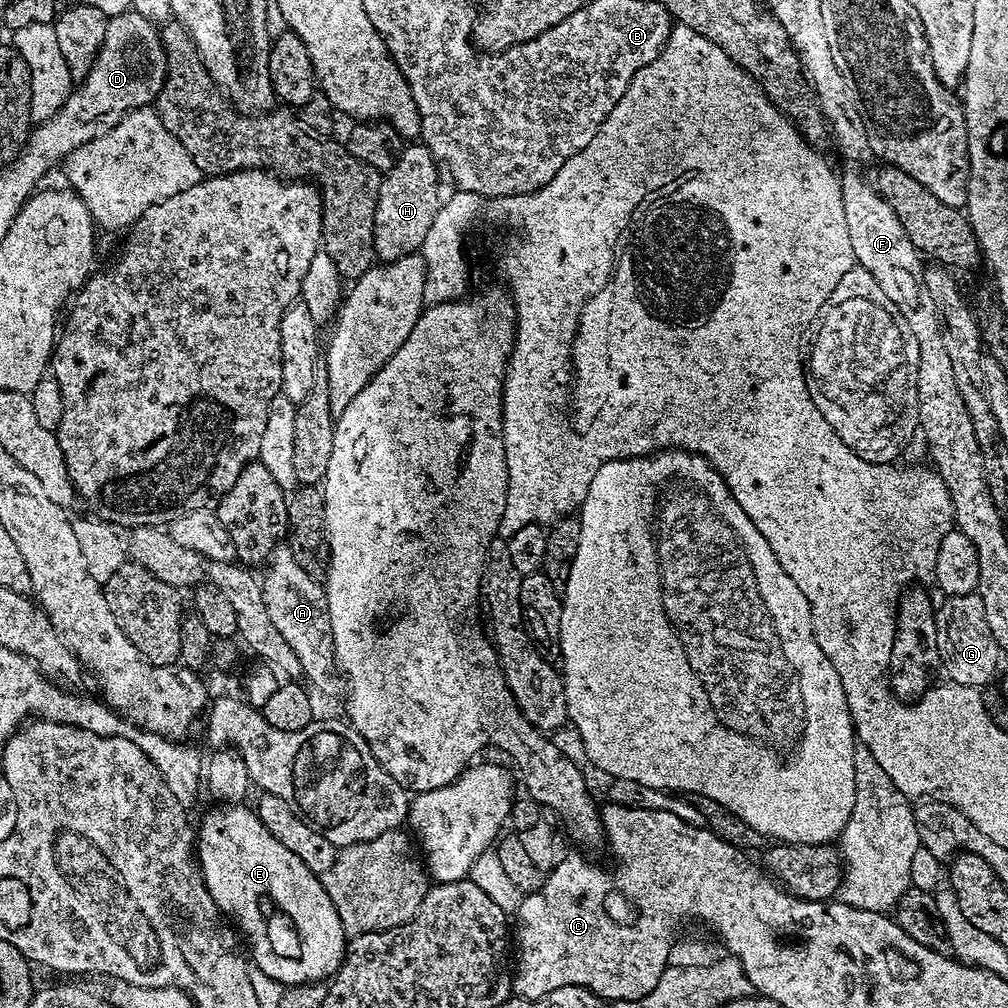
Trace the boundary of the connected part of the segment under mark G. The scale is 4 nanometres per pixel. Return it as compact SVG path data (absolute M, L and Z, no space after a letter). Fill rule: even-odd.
M976 593L949 596L944 605L936 608L936 629L938 630L938 654L940 668L953 684L983 689L992 679L995 681L996 667L1002 653L990 626L986 626L986 610L982 610L982 598Z

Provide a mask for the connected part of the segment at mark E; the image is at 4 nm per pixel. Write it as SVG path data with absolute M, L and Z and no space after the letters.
M240 802L216 806L220 808L210 809L204 821L198 824L194 851L206 890L210 890L210 898L214 898L220 911L238 929L239 935L248 939L247 951L251 963L262 970L262 974L285 986L327 981L336 975L343 964L346 951L346 933L338 911L324 889L321 877L311 872L298 854L286 850L286 846L282 846L282 842L278 842L278 838L266 830L251 807L244 806Z

